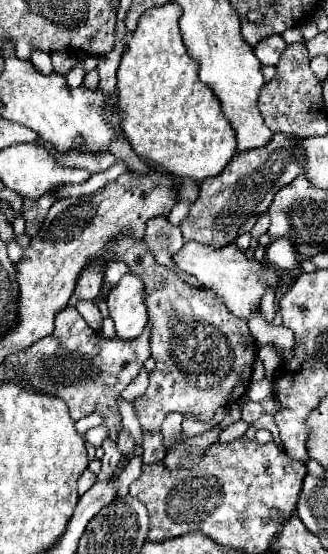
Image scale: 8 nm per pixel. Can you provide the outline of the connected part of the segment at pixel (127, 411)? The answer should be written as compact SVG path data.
M119 398L119 414L121 414L121 424L125 430L129 430L129 434L135 438L135 442L139 444L141 442L141 430L139 430L139 422L135 418L135 412L133 412L133 406Z

